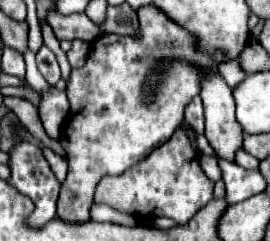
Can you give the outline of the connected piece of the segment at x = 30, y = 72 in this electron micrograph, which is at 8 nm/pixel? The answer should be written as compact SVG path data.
M26 48L26 50L24 50L24 60L26 60L26 82L28 82L34 90L38 90L40 94L44 94L50 86L44 82L42 74L38 72L34 56L36 56L36 54L34 54L30 48Z

